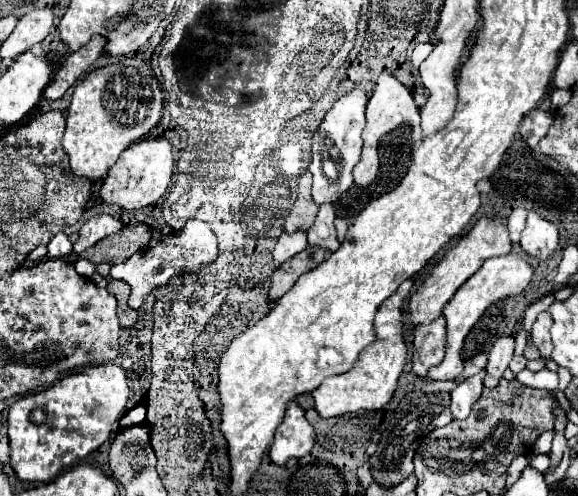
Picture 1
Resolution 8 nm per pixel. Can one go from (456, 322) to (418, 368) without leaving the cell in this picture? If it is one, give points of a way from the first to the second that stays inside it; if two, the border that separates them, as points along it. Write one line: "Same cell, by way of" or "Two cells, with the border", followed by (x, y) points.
Two cells, with the border (428, 378), (428, 372), (433, 367), (440, 365), (443, 362), (444, 356), (446, 355), (447, 328), (445, 316), (442, 316)

